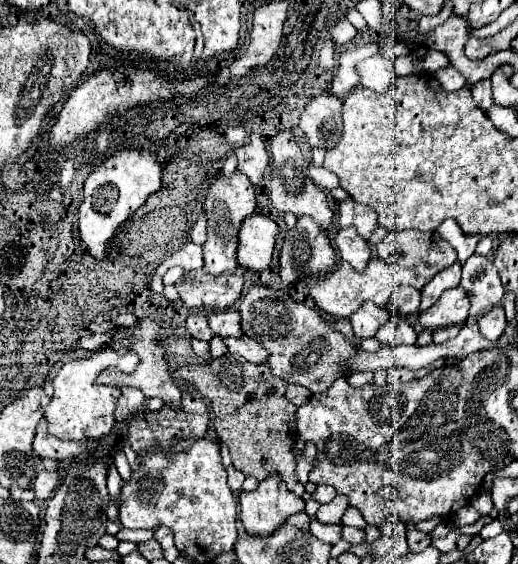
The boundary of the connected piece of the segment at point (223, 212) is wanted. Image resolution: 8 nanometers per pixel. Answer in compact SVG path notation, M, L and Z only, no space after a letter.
M239 170L233 172L231 178L227 178L223 172L217 172L217 178L213 180L207 200L205 200L205 216L207 216L207 240L203 244L205 250L205 270L213 276L229 270L237 270L237 260L235 260L235 248L237 248L237 234L239 234L239 222L243 218L251 216L257 210L257 200L255 200L255 190L251 182L247 182L245 174L239 174Z

